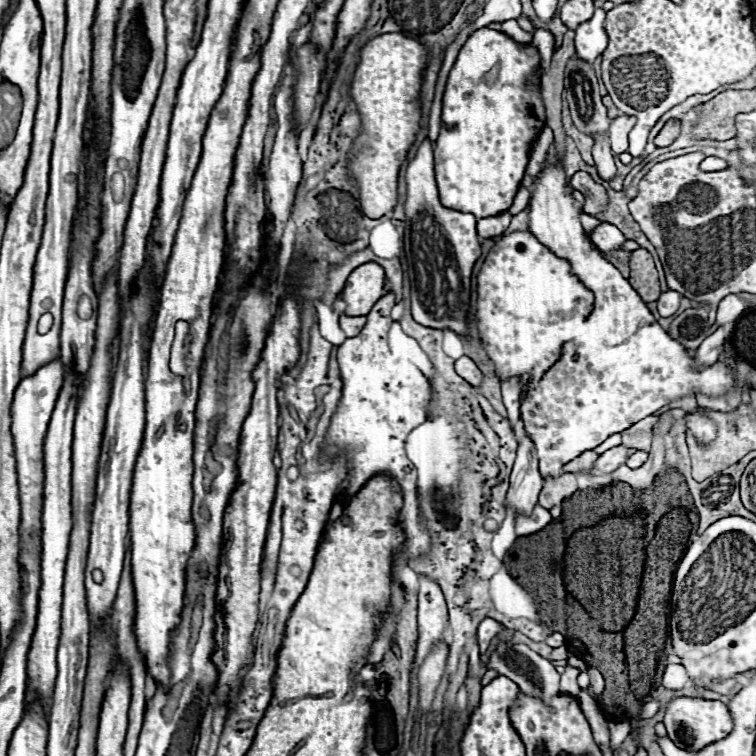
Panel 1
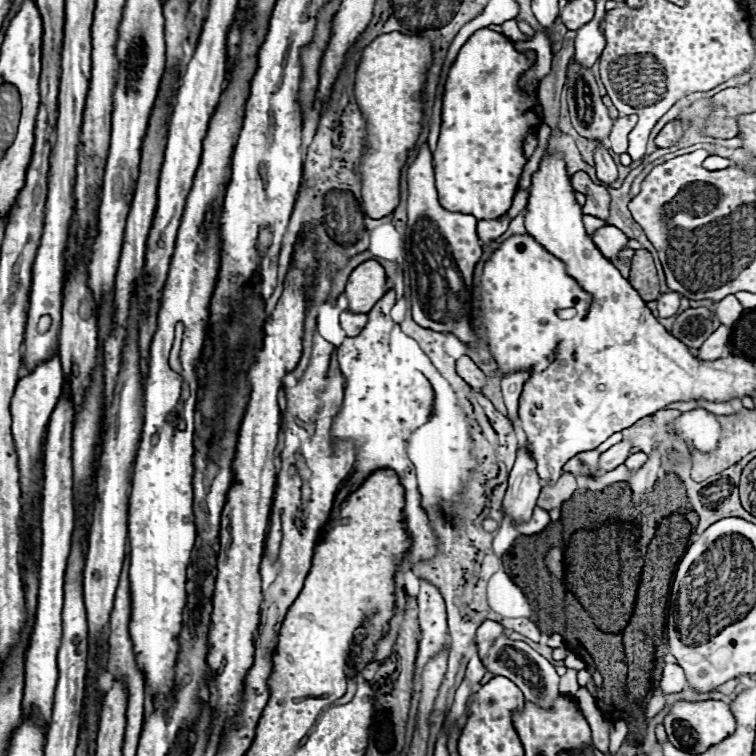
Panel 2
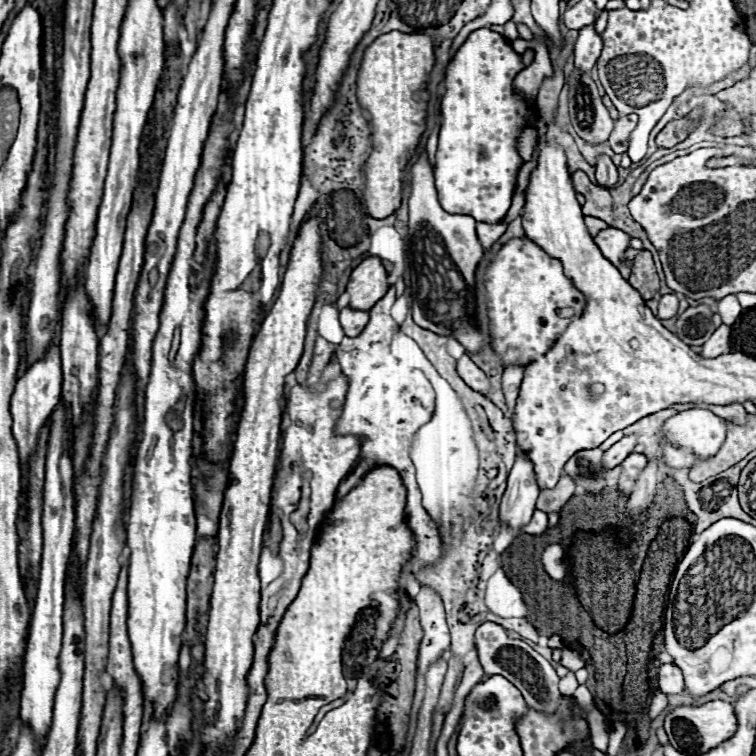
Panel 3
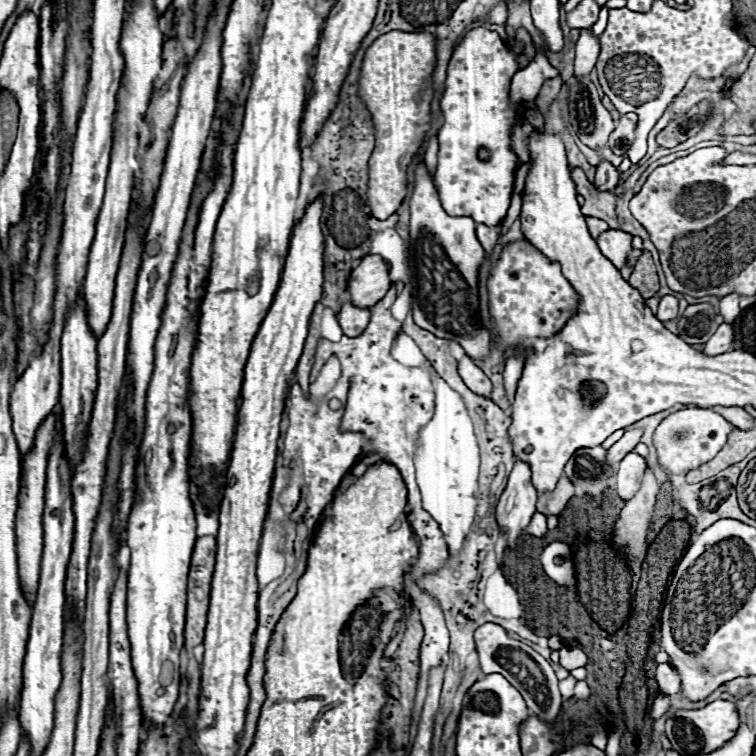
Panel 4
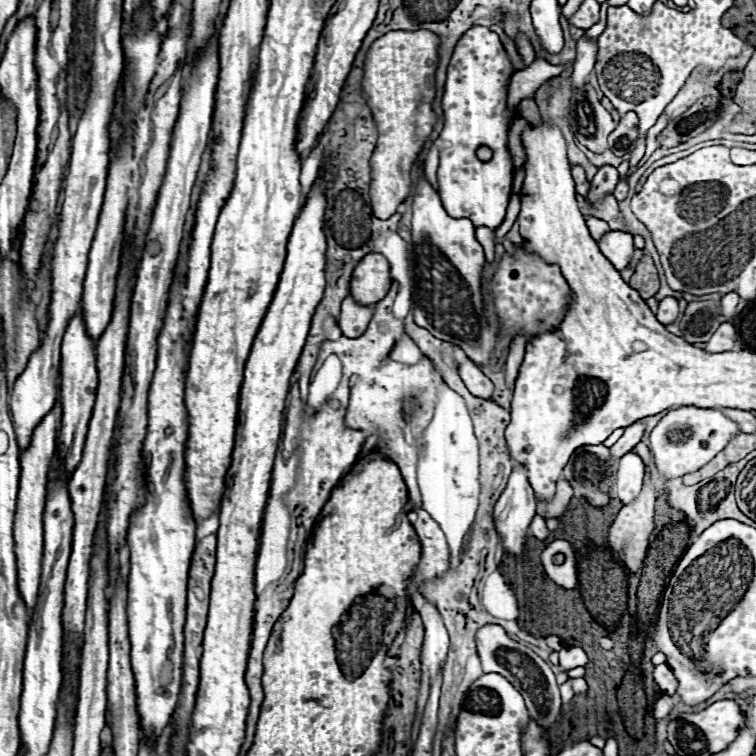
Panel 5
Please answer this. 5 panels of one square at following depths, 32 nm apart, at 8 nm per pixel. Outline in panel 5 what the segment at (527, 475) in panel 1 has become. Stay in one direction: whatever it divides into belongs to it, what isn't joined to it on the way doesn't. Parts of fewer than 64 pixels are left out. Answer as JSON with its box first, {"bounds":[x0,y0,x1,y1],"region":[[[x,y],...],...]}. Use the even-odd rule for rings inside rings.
{"bounds":[494,464,536,554],"region":[[[518,464],[508,480],[506,490],[494,506],[494,524],[504,540],[504,550],[510,554],[522,554],[530,520],[536,514],[536,496],[530,488],[526,468]]]}

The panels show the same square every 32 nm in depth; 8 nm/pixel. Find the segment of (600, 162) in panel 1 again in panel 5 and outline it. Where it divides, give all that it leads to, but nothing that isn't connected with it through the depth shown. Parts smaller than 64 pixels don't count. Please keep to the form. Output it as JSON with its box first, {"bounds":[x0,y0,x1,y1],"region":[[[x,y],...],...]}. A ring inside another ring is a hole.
{"bounds":[590,166,618,200],"region":[[[600,166],[594,180],[592,180],[592,190],[590,190],[590,200],[600,200],[604,194],[612,194],[618,184],[618,172],[614,166]]]}

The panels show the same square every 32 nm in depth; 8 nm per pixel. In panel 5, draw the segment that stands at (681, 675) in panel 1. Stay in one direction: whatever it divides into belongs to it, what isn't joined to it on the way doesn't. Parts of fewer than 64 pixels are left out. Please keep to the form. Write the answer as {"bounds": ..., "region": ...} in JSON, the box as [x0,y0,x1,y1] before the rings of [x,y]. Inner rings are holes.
{"bounds":[654,664,678,696],"region":[[[660,664],[660,666],[654,668],[654,680],[660,686],[660,690],[664,694],[668,694],[668,696],[672,696],[676,692],[676,688],[678,688],[678,680],[676,680],[676,676],[670,670],[668,664]]]}

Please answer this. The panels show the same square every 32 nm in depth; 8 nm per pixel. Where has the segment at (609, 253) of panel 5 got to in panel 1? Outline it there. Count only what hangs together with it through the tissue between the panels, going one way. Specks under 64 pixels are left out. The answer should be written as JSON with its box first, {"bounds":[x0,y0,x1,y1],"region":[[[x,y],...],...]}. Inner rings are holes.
{"bounds":[590,222,626,252],"region":[[[602,222],[602,224],[598,224],[598,226],[590,232],[590,240],[592,240],[602,252],[612,252],[612,250],[618,250],[626,238],[624,238],[624,234],[622,234],[614,224]]]}

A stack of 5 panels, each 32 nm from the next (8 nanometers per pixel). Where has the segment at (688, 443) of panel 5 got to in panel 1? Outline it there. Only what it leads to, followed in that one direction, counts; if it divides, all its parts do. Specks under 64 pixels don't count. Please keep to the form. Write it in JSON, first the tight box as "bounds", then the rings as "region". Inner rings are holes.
{"bounds":[684,414,716,442],"region":[[[686,414],[684,424],[700,442],[712,442],[716,438],[714,422],[704,414]]]}

